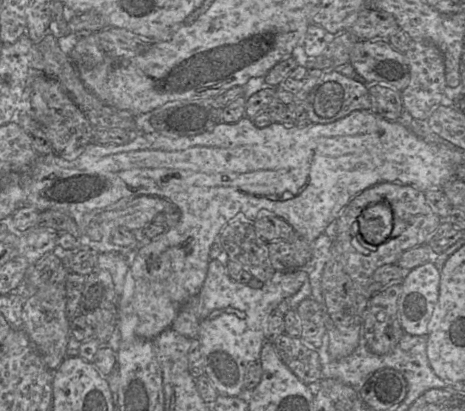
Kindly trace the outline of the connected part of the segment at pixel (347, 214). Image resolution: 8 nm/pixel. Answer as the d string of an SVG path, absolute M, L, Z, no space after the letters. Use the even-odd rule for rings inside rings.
M378 183L354 196L342 210L333 224L333 239L341 247L344 269L355 285L361 326L363 313L372 296L369 293L369 279L375 270L383 265L396 264L405 251L427 244L442 221L432 211L424 192L398 183ZM381 202L388 204L392 210L393 227L389 237L383 243L373 245L366 242L359 231L359 216L369 205Z

